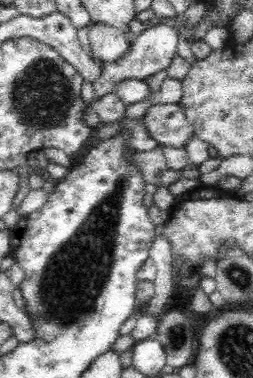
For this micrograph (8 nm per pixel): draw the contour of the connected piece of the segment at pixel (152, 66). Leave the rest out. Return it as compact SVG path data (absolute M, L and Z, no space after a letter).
M155 25L144 30L138 37L135 38L131 45L131 51L114 66L102 68L102 77L93 83L94 98L93 101L102 99L104 95L108 95L112 91L112 86L119 81L125 79L139 79L144 81L148 77L154 77L160 71L166 71L174 59L178 49L179 31L172 25L166 27L164 25Z

